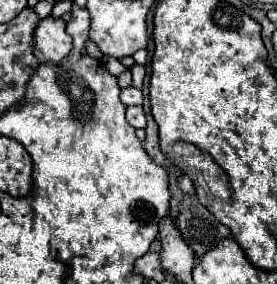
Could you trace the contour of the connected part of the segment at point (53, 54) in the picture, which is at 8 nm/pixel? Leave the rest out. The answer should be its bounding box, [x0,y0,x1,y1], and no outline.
[33,16,71,62]

